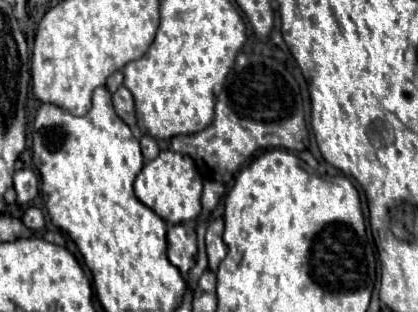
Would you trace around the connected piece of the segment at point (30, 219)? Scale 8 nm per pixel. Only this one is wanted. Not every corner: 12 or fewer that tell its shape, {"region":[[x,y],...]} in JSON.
{"region":[[35,206],[23,214],[23,224],[31,230],[45,226],[41,210]]}

